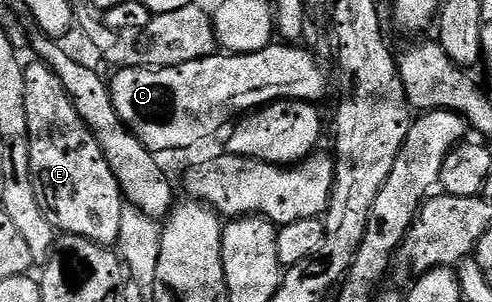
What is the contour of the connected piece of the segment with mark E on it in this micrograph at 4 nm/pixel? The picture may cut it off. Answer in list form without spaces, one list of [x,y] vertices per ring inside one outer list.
[[[33,61],[25,67],[25,108],[27,109],[27,133],[31,149],[31,181],[35,185],[35,201],[43,209],[43,217],[51,221],[54,232],[78,235],[95,241],[100,247],[116,248],[119,241],[119,221],[123,217],[126,200],[121,194],[121,186],[99,149],[99,141],[87,129],[79,117],[63,81],[51,68],[40,61]]]

